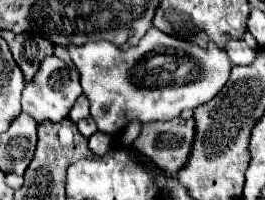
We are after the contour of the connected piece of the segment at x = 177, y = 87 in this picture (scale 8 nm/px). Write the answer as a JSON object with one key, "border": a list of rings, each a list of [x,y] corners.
{"border":[[[152,27],[138,45],[120,49],[110,41],[68,47],[70,57],[80,71],[82,91],[90,101],[90,115],[100,133],[120,135],[128,123],[170,121],[184,109],[194,109],[218,93],[230,77],[232,63],[224,49],[214,43],[200,49],[190,41],[170,37]]]}

